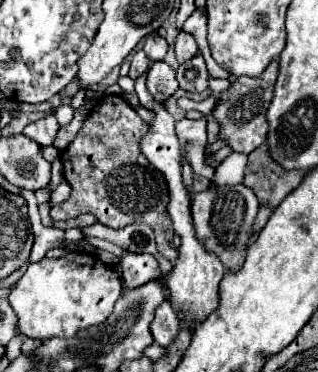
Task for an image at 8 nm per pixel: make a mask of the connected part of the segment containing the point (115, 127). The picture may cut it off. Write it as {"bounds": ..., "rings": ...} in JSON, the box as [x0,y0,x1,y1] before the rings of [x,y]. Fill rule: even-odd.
{"bounds":[51,96,177,264],"rings":[[[103,96],[99,104],[91,110],[89,118],[83,122],[75,140],[61,154],[63,174],[65,174],[65,180],[71,184],[71,196],[67,202],[51,208],[51,218],[71,220],[81,214],[95,214],[101,224],[111,226],[111,228],[121,228],[133,222],[149,224],[151,230],[155,232],[159,254],[163,254],[173,264],[177,262],[177,248],[173,246],[175,234],[173,234],[173,224],[169,222],[169,212],[167,212],[169,190],[165,186],[165,176],[157,174],[157,170],[153,170],[153,164],[141,154],[139,146],[141,146],[141,138],[145,136],[145,130],[149,130],[147,124],[139,118],[135,108],[123,96]],[[109,148],[115,150],[113,156],[109,156]]]}

